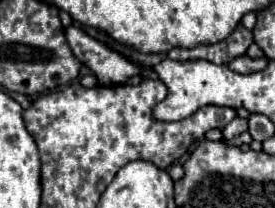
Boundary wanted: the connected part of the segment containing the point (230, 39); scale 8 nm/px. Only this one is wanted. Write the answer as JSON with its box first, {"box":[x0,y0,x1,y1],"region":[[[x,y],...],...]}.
{"box":[167,24,253,64],"region":[[[239,24],[225,40],[215,44],[199,44],[195,48],[173,48],[167,52],[171,60],[207,60],[213,64],[229,64],[231,60],[243,56],[253,44],[253,34],[243,24]]]}

